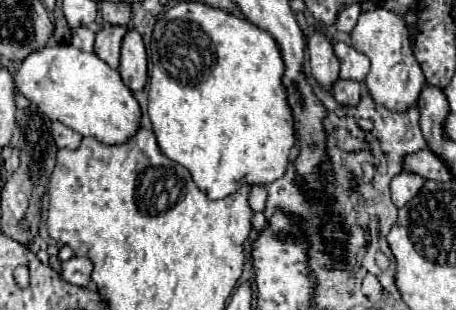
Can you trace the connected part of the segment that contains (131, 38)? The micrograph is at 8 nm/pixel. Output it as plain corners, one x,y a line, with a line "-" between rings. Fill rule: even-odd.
131,29
123,39
119,73
131,91
141,91
147,83
147,53
141,35
135,29

